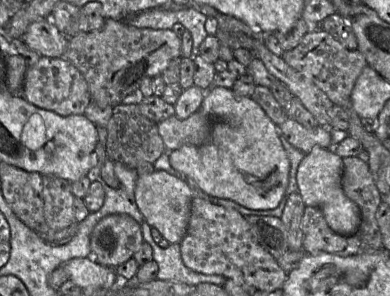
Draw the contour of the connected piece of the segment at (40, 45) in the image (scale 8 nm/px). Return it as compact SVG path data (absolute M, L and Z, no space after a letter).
M49 16L32 22L22 36L22 40L30 49L48 58L64 57L68 39L58 30Z

